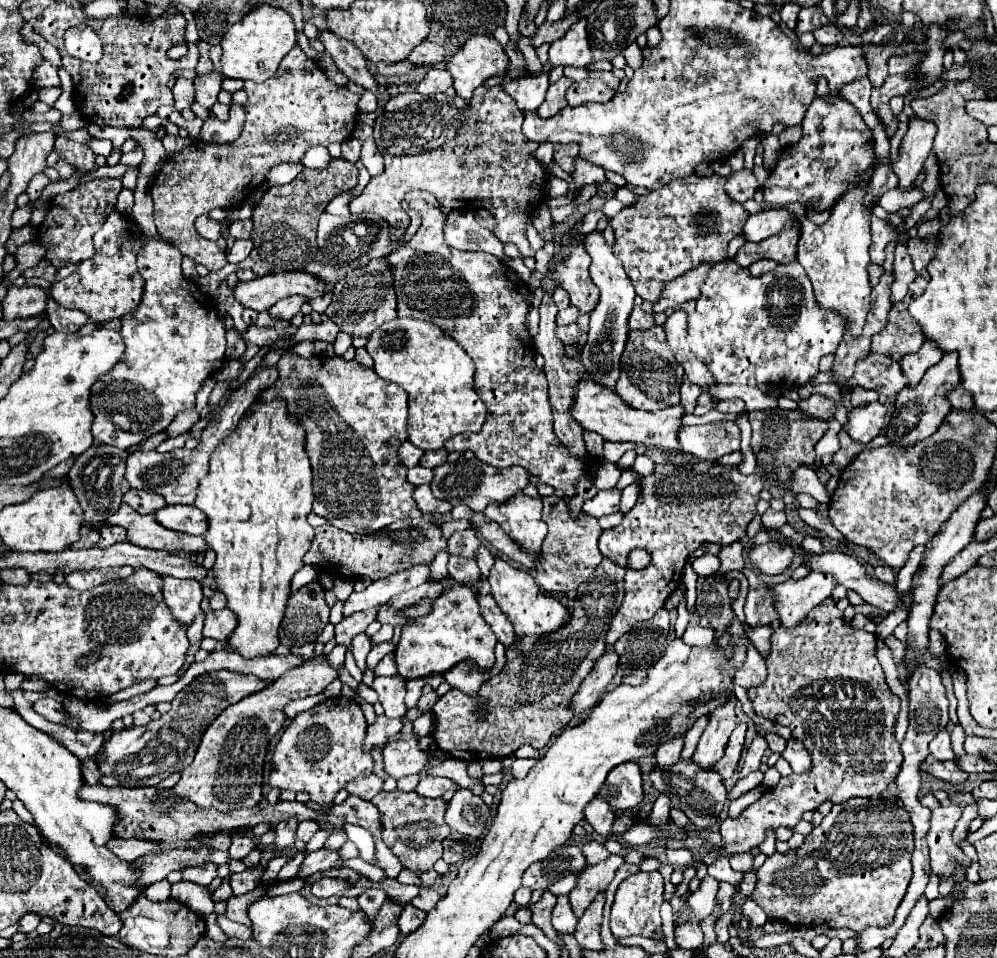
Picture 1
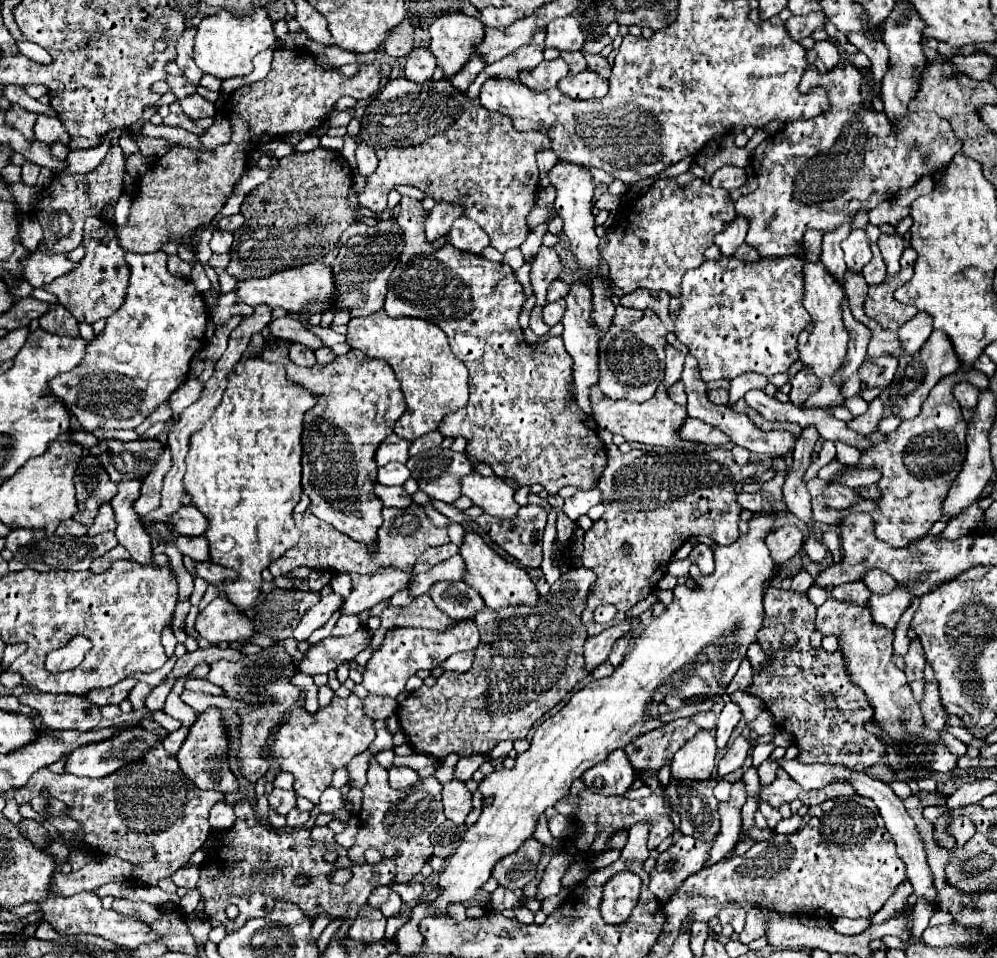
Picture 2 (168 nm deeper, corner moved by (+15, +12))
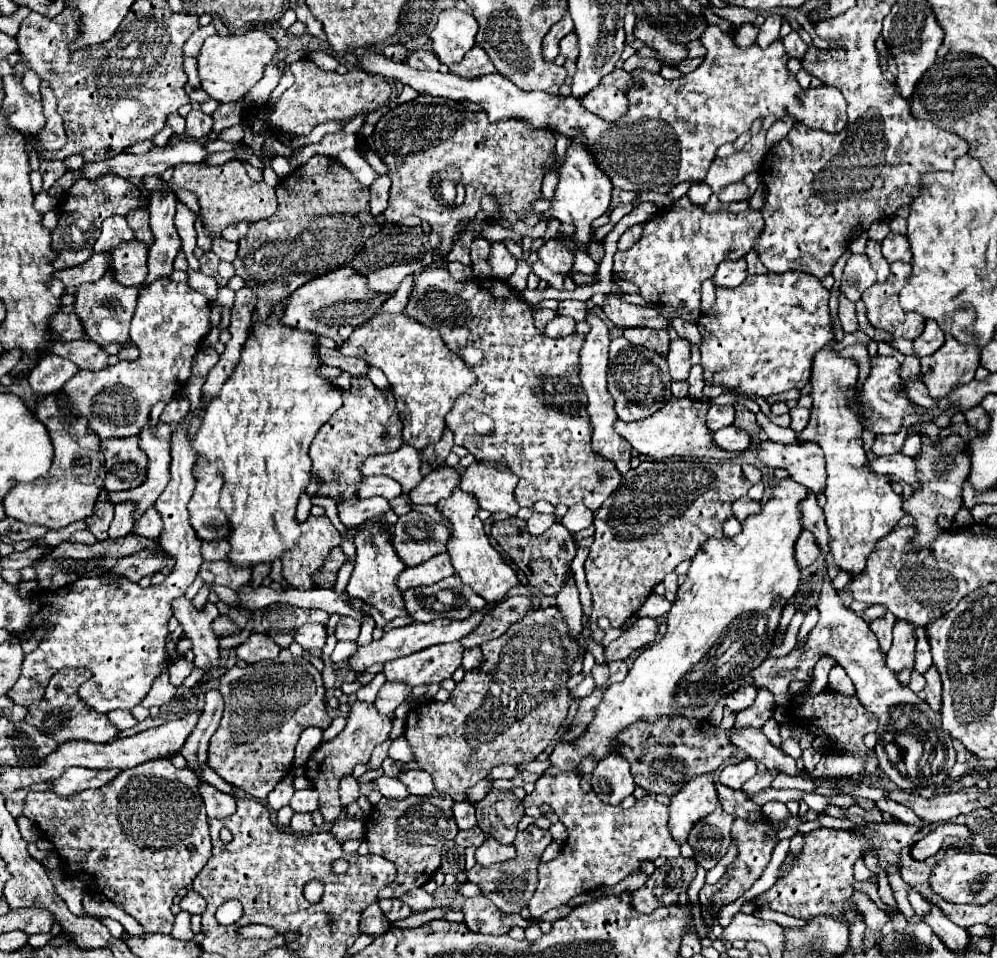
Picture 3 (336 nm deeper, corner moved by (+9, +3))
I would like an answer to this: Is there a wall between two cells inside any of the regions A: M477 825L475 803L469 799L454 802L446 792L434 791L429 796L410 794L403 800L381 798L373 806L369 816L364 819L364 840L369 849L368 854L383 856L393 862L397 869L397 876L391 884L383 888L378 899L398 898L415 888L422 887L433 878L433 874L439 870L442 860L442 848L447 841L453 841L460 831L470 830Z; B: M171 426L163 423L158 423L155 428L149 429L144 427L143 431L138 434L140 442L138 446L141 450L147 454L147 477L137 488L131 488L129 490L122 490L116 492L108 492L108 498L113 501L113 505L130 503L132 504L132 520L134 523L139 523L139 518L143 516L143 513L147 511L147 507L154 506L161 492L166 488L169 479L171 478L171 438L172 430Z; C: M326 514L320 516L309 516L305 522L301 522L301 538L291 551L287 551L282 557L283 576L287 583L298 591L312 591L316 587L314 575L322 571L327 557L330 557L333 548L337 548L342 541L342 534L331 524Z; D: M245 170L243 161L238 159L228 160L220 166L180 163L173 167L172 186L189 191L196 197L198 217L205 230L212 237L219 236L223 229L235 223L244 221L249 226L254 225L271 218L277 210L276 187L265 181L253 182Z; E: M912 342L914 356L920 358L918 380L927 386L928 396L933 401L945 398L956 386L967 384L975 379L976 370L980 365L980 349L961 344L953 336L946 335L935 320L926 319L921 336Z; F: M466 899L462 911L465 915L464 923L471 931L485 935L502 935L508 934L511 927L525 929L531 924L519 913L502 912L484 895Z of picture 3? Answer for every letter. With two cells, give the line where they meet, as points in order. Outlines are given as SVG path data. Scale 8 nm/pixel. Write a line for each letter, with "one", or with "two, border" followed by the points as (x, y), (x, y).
A: two, border (454, 802), (451, 806), (452, 816), (460, 830)
B: one
C: one
D: one
E: two, border (945, 334), (943, 343), (933, 353), (927, 354), (920, 359)
F: one

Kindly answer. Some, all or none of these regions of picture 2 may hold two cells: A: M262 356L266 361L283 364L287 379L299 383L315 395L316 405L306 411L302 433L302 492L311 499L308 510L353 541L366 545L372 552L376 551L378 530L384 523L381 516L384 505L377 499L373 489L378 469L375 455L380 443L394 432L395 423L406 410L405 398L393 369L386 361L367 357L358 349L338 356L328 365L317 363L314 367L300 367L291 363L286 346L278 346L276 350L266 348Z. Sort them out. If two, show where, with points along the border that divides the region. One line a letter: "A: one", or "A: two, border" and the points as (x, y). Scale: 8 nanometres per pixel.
A: one

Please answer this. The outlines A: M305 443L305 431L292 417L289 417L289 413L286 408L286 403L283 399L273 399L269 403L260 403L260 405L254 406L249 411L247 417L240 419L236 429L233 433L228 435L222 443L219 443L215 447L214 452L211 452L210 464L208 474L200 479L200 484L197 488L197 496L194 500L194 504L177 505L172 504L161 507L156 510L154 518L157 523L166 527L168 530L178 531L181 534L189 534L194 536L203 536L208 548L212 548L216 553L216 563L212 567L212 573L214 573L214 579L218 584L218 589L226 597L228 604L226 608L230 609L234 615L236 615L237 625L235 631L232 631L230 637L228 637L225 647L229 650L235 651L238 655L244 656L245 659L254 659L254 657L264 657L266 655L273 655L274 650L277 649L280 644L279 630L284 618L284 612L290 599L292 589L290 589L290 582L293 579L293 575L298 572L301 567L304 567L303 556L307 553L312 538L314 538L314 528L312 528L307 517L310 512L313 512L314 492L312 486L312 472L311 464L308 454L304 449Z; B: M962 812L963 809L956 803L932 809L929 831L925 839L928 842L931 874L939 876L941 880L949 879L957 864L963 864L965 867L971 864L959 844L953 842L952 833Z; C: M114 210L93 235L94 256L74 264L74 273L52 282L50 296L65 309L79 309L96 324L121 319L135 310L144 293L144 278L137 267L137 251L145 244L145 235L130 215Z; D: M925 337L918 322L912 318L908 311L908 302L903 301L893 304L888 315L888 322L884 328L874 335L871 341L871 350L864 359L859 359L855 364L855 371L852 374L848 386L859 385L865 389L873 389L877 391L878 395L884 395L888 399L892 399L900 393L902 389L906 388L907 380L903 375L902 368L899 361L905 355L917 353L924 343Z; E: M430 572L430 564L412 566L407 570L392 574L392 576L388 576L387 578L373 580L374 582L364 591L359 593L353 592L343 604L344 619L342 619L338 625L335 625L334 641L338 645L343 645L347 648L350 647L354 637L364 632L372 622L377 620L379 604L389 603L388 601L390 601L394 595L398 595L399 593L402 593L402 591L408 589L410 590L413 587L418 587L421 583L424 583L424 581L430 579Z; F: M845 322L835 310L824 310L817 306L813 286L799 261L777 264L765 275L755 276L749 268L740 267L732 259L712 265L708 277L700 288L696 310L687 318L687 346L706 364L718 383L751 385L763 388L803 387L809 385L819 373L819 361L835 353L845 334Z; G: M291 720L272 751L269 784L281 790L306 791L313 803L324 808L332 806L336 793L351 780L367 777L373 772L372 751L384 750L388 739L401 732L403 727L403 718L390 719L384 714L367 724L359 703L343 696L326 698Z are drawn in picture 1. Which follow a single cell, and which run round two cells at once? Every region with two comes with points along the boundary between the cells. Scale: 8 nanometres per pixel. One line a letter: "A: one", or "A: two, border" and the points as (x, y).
A: two, border (192, 504), (201, 510), (206, 518), (207, 529), (202, 535)
B: one
C: one
D: two, border (871, 350), (886, 354), (898, 362)
E: two, border (378, 606), (368, 607), (344, 616)
F: one
G: two, border (368, 724), (362, 742), (362, 749), (370, 754)

